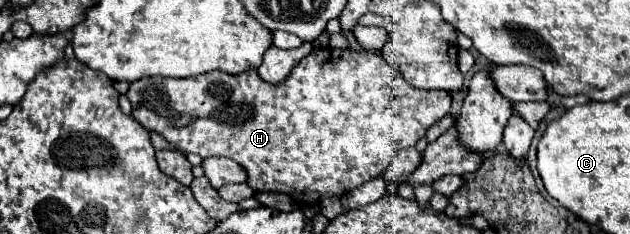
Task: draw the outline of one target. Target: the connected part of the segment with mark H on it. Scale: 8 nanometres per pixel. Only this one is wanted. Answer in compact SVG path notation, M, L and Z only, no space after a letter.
M331 47L313 51L311 55L303 57L301 63L289 75L289 79L285 81L285 85L269 85L269 83L261 81L257 71L245 71L239 77L233 77L229 73L221 73L221 71L209 71L209 73L203 73L203 75L197 75L197 77L187 77L187 79L173 79L173 77L143 77L143 79L137 79L129 85L127 99L131 101L131 107L133 107L131 117L141 127L145 127L147 131L159 133L161 137L165 137L169 143L177 145L185 153L197 153L203 159L205 157L229 157L229 159L237 161L239 165L243 165L247 169L247 175L249 175L247 183L253 185L255 191L287 193L287 195L291 195L291 199L299 207L303 207L305 203L319 203L325 197L339 197L339 195L363 185L365 181L373 179L375 175L387 171L391 159L401 149L415 147L415 143L425 137L425 131L431 125L435 125L441 117L445 117L449 113L449 107L451 107L451 95L449 93L413 89L411 85L405 83L405 79L397 73L397 69L393 69L381 57L381 53L357 53L357 51L351 51L351 49L341 51L341 49L331 49Z

